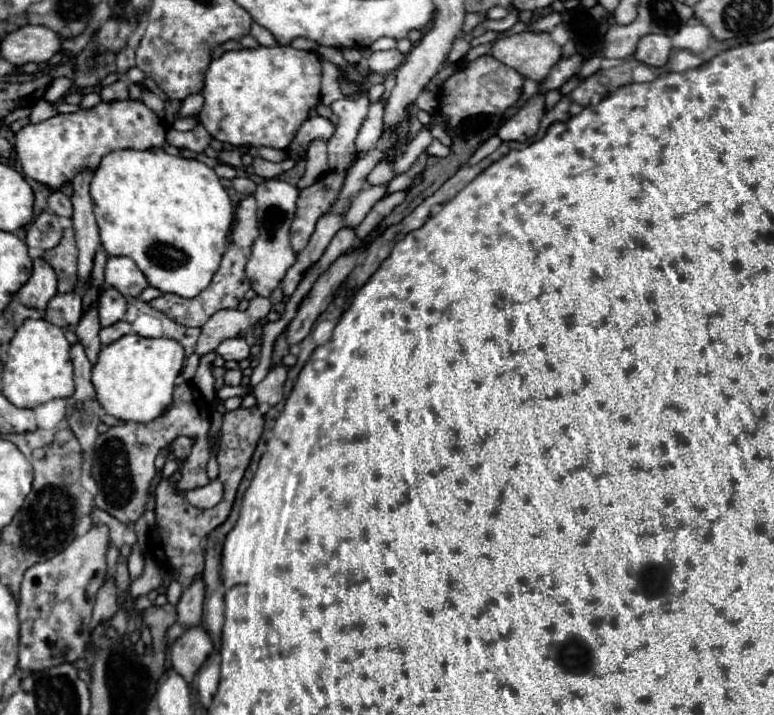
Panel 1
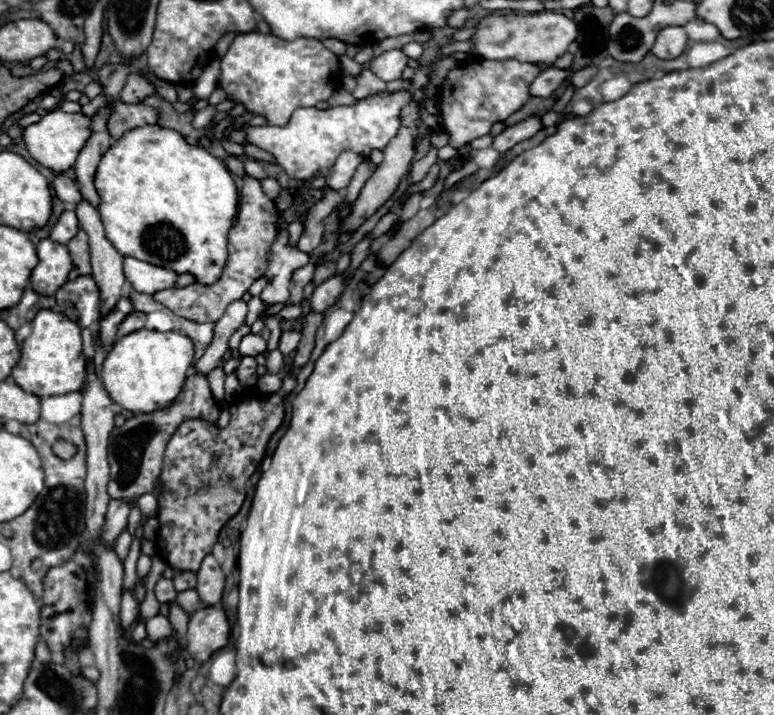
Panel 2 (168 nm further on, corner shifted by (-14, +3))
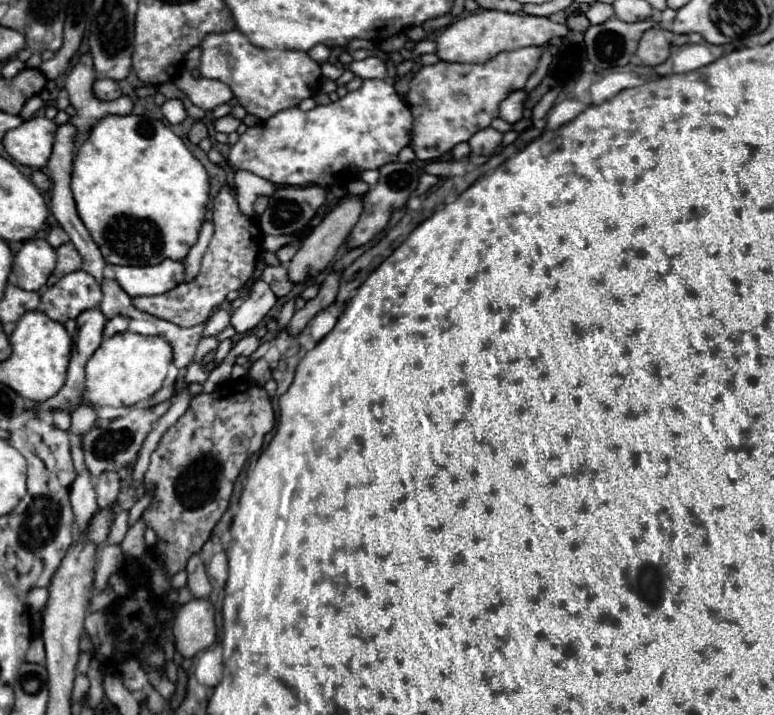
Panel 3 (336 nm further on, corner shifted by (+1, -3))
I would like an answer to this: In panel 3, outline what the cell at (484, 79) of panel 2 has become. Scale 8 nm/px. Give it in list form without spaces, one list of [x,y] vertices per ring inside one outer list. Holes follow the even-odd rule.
[[[525,47],[521,51],[499,53],[485,65],[445,63],[421,67],[411,79],[407,105],[413,113],[413,141],[411,147],[417,159],[429,161],[451,151],[457,143],[469,141],[477,131],[491,125],[499,117],[499,103],[517,89],[523,89],[529,75],[535,71],[541,57],[539,47]]]

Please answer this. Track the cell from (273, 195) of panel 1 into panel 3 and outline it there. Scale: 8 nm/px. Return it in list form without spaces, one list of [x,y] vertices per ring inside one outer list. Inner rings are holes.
[[[259,279],[257,283],[253,283],[249,297],[243,301],[243,305],[231,315],[231,325],[235,327],[237,333],[245,333],[253,329],[265,319],[265,315],[271,311],[275,301],[277,297],[271,291],[271,287],[263,283],[263,279]]]

